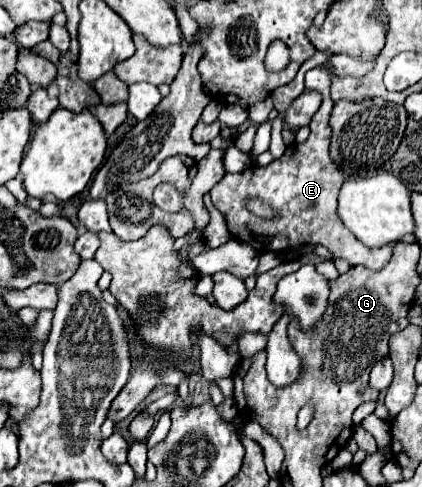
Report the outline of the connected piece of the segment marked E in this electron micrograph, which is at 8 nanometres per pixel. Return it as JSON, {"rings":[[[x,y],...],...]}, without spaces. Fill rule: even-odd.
{"rings":[[[333,55],[329,57],[323,65],[307,71],[305,75],[305,89],[319,89],[319,93],[323,93],[323,103],[319,107],[319,111],[313,115],[309,125],[321,125],[321,129],[313,129],[311,127],[311,135],[307,139],[307,149],[303,145],[289,145],[283,153],[281,159],[275,159],[271,165],[267,167],[249,167],[243,173],[227,173],[211,191],[211,203],[215,205],[215,209],[221,211],[221,215],[225,217],[227,229],[231,233],[233,239],[237,241],[245,241],[255,249],[255,239],[257,243],[261,243],[259,237],[263,239],[275,239],[281,237],[287,243],[263,243],[263,247],[267,247],[265,251],[273,251],[273,253],[285,253],[289,251],[289,247],[301,247],[307,243],[317,243],[327,247],[333,253],[333,259],[341,258],[347,260],[351,265],[365,265],[369,269],[381,269],[393,251],[393,245],[383,245],[383,247],[367,247],[363,245],[357,237],[353,237],[353,233],[349,233],[341,221],[337,221],[335,209],[337,209],[337,189],[341,187],[341,181],[345,181],[345,175],[341,169],[337,169],[337,165],[333,163],[333,159],[329,157],[329,139],[331,139],[331,129],[329,129],[329,117],[333,111],[333,99],[329,93],[331,87],[331,75],[337,77],[345,77],[345,75],[365,75],[375,61],[353,61],[345,55]],[[249,195],[257,195],[261,199],[265,199],[277,213],[279,219],[277,221],[261,221],[255,215],[251,215],[245,207],[243,207],[243,199]]]}

